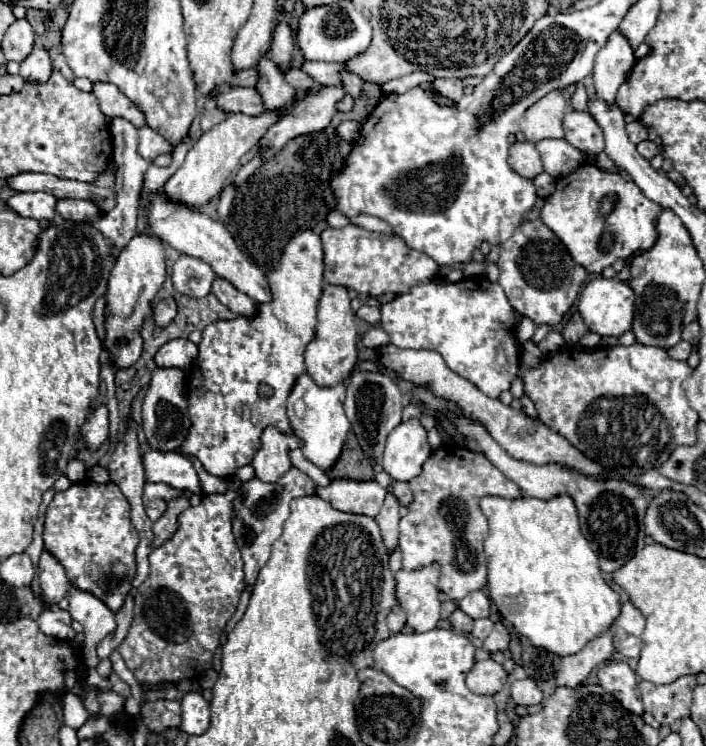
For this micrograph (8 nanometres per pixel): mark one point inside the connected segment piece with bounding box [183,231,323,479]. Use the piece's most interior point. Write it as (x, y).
(227, 416)

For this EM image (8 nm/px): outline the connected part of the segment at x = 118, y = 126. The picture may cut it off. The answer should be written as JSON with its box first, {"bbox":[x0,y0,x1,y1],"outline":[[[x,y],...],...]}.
{"bbox":[93,117,149,251],"outline":[[[119,117],[111,121],[111,141],[113,141],[113,159],[119,165],[117,171],[117,205],[111,213],[103,215],[97,223],[93,223],[105,237],[107,241],[117,249],[123,251],[127,241],[131,241],[137,235],[137,207],[139,207],[139,197],[141,197],[141,187],[143,187],[143,173],[149,167],[149,161],[143,161],[143,157],[137,155],[137,129]]]}

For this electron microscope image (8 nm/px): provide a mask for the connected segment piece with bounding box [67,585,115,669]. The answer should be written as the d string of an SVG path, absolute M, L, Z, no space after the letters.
M75 585L69 587L69 615L73 621L83 625L85 635L85 649L83 657L89 669L99 665L99 657L95 653L95 645L109 633L115 631L115 613L93 593L83 591Z

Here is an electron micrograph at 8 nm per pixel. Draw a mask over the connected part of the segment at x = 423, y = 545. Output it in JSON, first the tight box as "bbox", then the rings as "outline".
{"bbox":[399,447,523,601],"outline":[[[439,447],[433,451],[423,463],[421,473],[409,481],[409,489],[415,493],[415,501],[399,525],[403,567],[419,569],[431,561],[441,563],[437,587],[451,601],[459,601],[467,593],[483,589],[487,585],[487,559],[483,553],[487,519],[481,517],[479,501],[485,495],[519,499],[523,497],[521,489],[493,467],[483,453],[465,447]]]}

